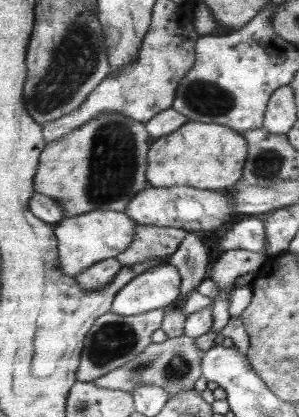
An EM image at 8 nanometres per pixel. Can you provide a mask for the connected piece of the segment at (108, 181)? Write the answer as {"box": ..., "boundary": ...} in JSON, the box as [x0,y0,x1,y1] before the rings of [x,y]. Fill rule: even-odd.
{"box":[34,113,155,218],"boundary":[[[101,113],[82,127],[46,146],[34,178],[36,192],[55,198],[55,202],[59,202],[66,212],[64,218],[92,210],[125,211],[137,194],[151,186],[147,178],[147,169],[150,165],[148,154],[154,141],[155,138],[147,130],[145,123],[124,114]]]}

